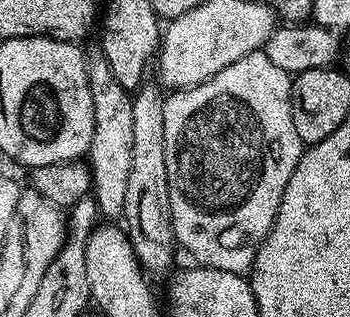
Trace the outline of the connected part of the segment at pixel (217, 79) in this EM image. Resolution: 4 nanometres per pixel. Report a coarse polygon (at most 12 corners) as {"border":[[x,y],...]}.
{"border":[[253,51],[165,96],[174,241],[249,276],[304,144]]}

